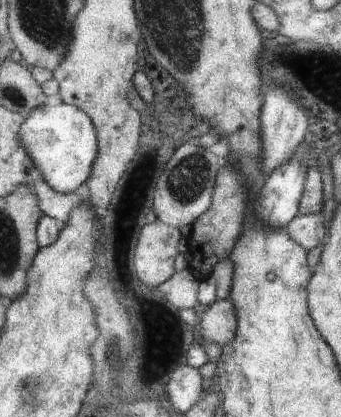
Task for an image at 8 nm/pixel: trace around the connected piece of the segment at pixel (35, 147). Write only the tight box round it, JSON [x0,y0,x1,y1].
[21,103,100,194]

